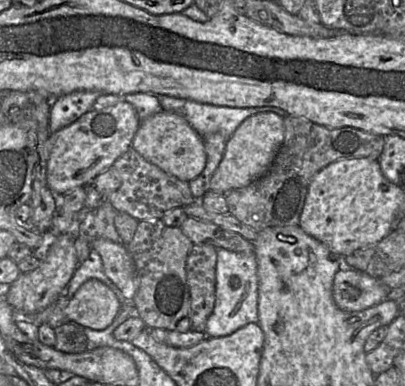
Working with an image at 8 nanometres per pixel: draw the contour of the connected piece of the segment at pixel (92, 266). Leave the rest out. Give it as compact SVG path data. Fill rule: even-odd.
M92 250L89 257L83 263L79 264L72 279L70 280L63 293L69 299L71 299L76 291L81 287L81 285L83 285L86 281L90 279L97 279L107 285L110 289L112 289L122 305L126 302L129 302L125 301L122 293L106 276L103 268L102 258L95 250Z

